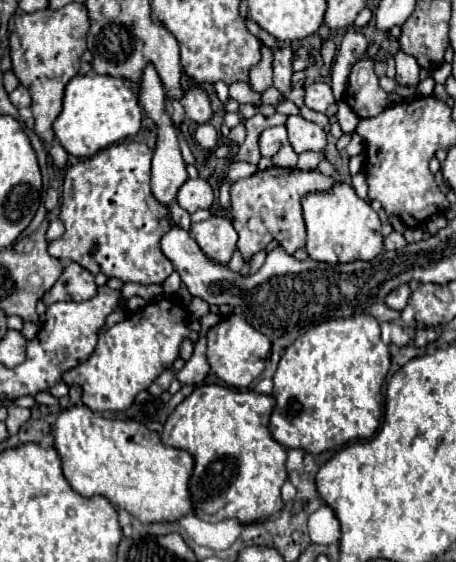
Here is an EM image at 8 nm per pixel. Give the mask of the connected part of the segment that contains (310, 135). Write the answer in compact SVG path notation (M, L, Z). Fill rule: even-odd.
M291 115L285 123L289 131L289 143L293 145L295 153L305 153L305 151L323 151L327 141L325 141L325 131L303 119L301 115Z

